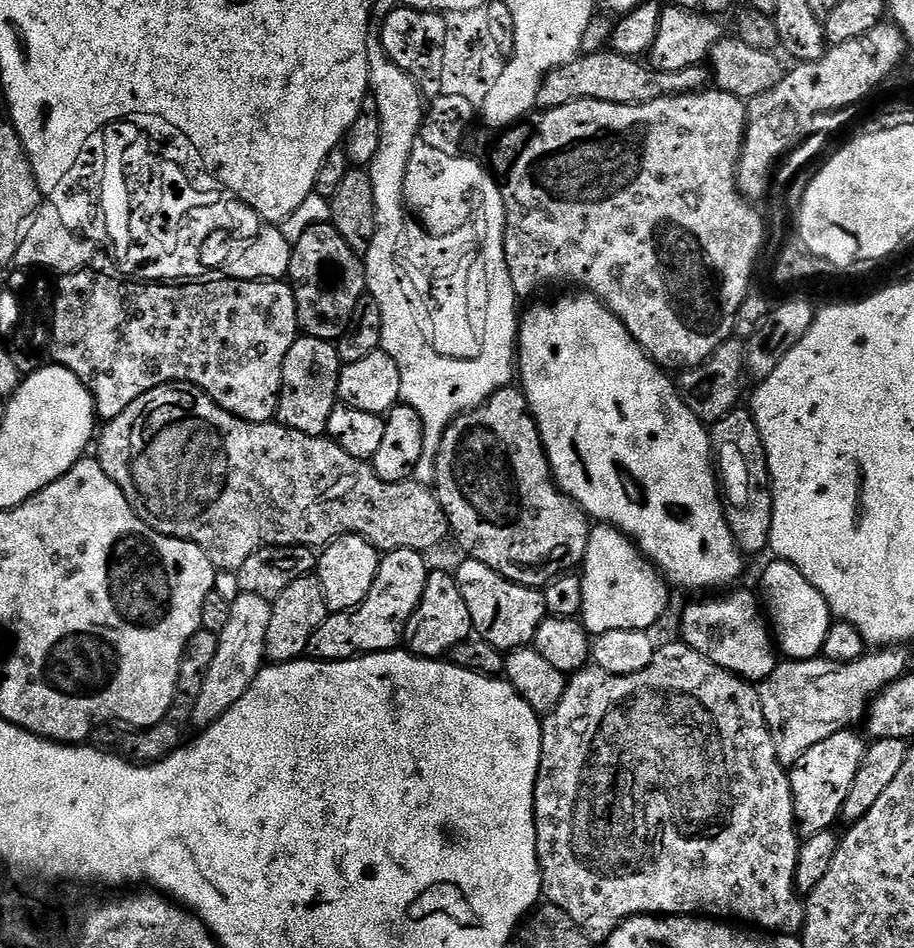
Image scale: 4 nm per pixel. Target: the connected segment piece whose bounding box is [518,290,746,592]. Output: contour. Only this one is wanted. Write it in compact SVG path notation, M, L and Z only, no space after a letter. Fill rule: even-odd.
M587 290L573 292L576 292L573 296L564 296L553 304L540 304L537 308L530 309L525 316L523 313L518 324L518 380L521 380L519 383L522 385L523 394L540 431L544 453L547 454L548 464L552 467L552 479L593 521L619 528L625 536L631 538L636 547L660 569L669 585L677 584L678 587L689 588L692 592L698 591L699 588L720 590L725 586L735 585L732 583L744 572L746 556L740 551L740 545L737 544L736 536L730 530L724 513L722 488L718 483L718 469L712 451L712 437L705 421L692 413L687 399L681 395L678 388L676 393L676 388L668 377L671 375L640 347L640 343L629 334L623 322L605 304L601 304L597 296Z

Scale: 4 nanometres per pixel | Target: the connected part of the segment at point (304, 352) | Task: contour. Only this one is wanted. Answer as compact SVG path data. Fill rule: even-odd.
M301 335L290 346L282 370L279 423L307 436L323 437L328 431L330 414L335 410L340 394L340 349L333 341Z

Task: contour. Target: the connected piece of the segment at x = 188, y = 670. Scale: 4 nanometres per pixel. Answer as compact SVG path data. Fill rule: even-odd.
M195 643L188 644L182 658L182 666L180 667L180 687L176 701L172 704L172 709L162 718L162 722L158 722L153 728L145 728L137 730L127 726L121 726L119 723L113 722L105 724L99 729L98 740L99 747L105 750L111 750L133 762L142 764L156 764L160 760L164 760L171 752L176 752L185 743L188 728L193 727L192 711L196 705L198 694L202 690L202 682L206 682L206 674L210 670L210 666L214 662L215 647L208 646L208 649L199 656L196 653L197 645Z

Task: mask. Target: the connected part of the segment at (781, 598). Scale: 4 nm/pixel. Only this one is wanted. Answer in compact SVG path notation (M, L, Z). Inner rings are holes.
M772 558L769 561L764 568L764 588L768 591L766 608L779 651L790 660L815 660L823 653L826 636L834 623L826 598L822 598L822 594L789 560Z

